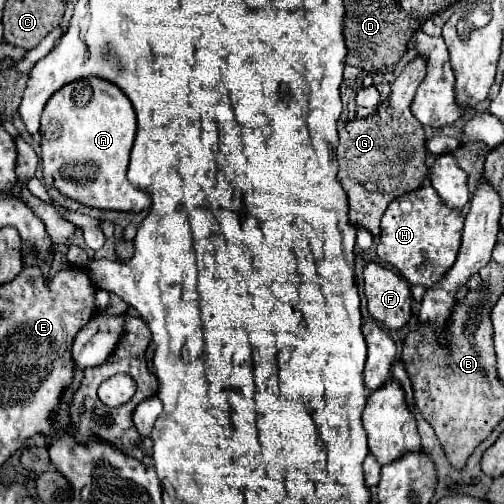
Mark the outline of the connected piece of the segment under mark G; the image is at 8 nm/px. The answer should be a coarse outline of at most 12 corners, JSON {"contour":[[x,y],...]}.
{"contour":[[411,60],[373,116],[339,130],[349,222],[379,238],[387,204],[427,178]]}

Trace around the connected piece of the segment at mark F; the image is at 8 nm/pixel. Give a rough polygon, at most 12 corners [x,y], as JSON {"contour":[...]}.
{"contour":[[365,266],[369,314],[389,330],[411,320],[409,282]]}

